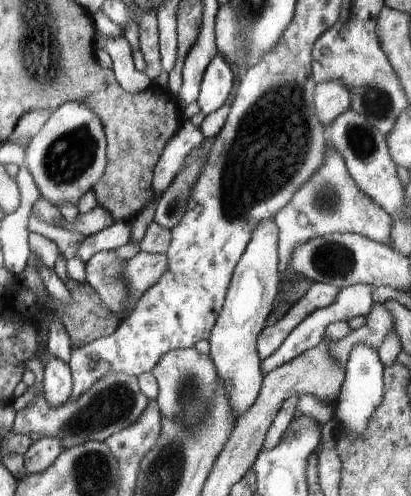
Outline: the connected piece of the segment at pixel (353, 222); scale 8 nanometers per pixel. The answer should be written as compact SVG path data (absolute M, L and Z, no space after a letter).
M330 146L323 167L294 193L293 199L272 219L276 227L278 273L290 269L294 251L303 244L332 233L354 233L378 244L390 246L392 219L377 207L358 187L347 172L343 158Z

